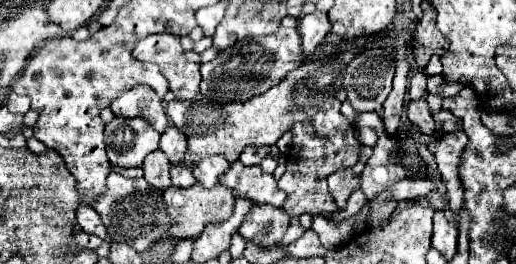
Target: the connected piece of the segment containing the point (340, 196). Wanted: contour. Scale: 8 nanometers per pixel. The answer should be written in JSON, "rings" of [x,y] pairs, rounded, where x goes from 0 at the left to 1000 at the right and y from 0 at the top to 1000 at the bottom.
{"rings":[[[665,640],[645,655],[641,670],[634,670],[638,693],[638,723],[653,769],[657,792],[669,792],[669,761],[680,739],[680,723],[696,716],[696,663],[684,663],[680,640]]]}

